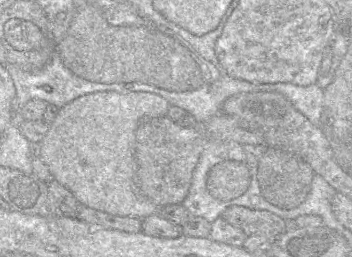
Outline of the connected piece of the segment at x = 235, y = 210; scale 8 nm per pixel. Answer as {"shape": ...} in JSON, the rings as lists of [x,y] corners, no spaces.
{"shape":[[[230,206],[221,216],[234,227],[240,228],[249,237],[264,235],[276,239],[289,229],[286,221],[266,210],[254,210],[243,206]]]}

